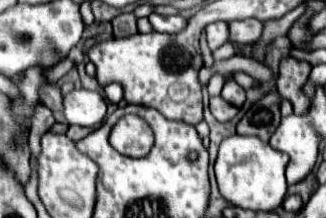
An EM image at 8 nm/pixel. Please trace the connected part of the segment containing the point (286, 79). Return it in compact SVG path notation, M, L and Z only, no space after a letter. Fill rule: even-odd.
M284 57L280 61L276 89L282 97L286 97L294 105L294 113L302 113L302 109L306 109L306 105L310 105L308 103L310 99L302 91L308 75L310 75L308 63L300 63L294 57Z

